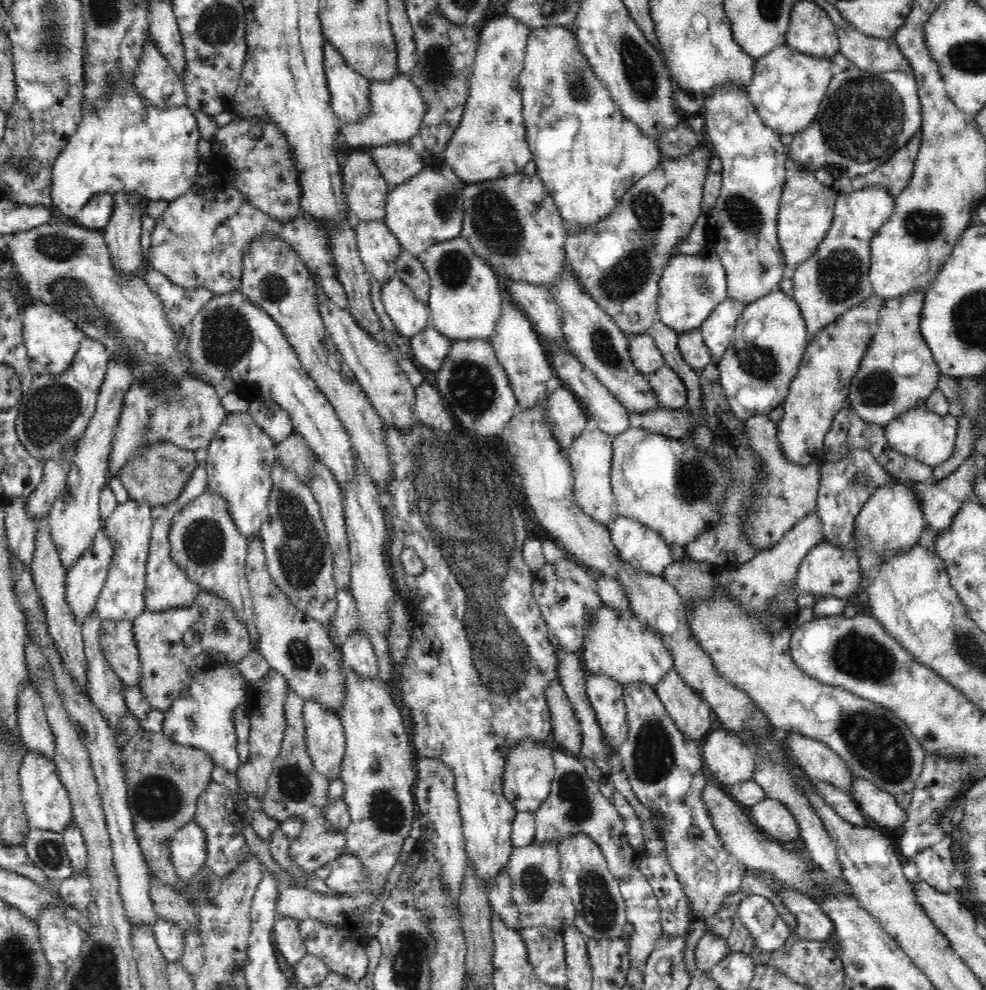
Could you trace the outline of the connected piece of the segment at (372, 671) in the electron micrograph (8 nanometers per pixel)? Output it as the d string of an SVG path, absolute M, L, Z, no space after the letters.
M354 631L341 646L343 664L365 679L378 677L380 667L374 645L364 631Z

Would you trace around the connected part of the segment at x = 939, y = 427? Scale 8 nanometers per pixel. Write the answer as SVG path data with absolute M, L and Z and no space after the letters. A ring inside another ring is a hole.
M924 406L907 410L898 418L890 420L885 425L884 435L894 451L934 468L952 456L959 424L958 418L949 415L939 416Z

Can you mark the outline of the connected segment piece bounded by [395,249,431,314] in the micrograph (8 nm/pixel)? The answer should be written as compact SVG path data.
M400 249L400 254L395 260L395 276L402 279L413 290L417 300L426 305L429 314L427 304L431 282L427 270L419 259Z

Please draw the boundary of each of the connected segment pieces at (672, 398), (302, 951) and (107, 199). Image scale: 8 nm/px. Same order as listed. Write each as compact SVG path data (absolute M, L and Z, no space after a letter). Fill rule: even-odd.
M662 366L647 377L654 396L662 409L678 410L685 408L687 390L682 379L669 366Z
M294 918L277 920L274 926L274 941L290 968L295 969L296 964L307 956L306 945L300 937L300 922Z
M108 193L95 194L81 208L73 222L89 229L103 229L113 214L113 204L113 195Z

